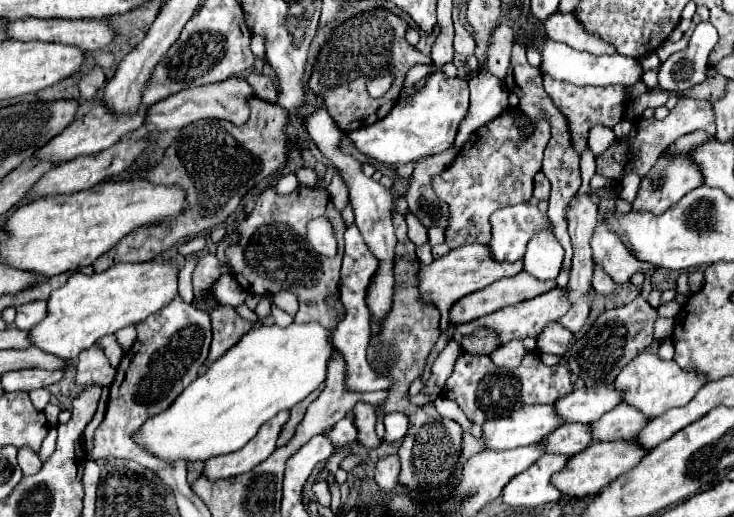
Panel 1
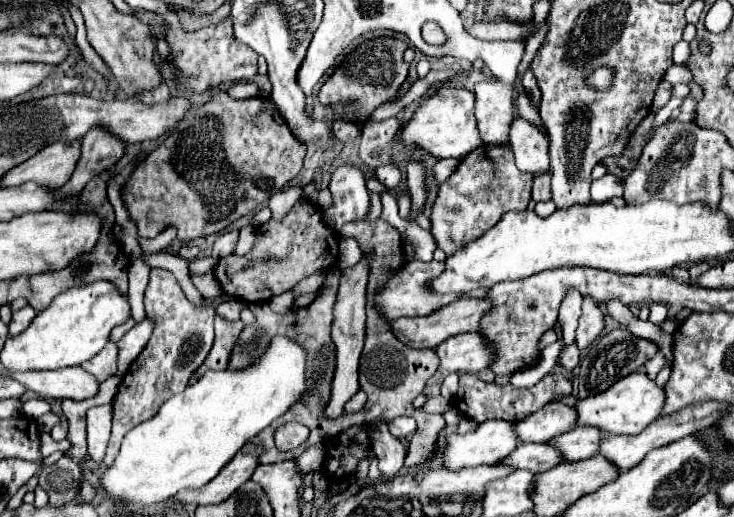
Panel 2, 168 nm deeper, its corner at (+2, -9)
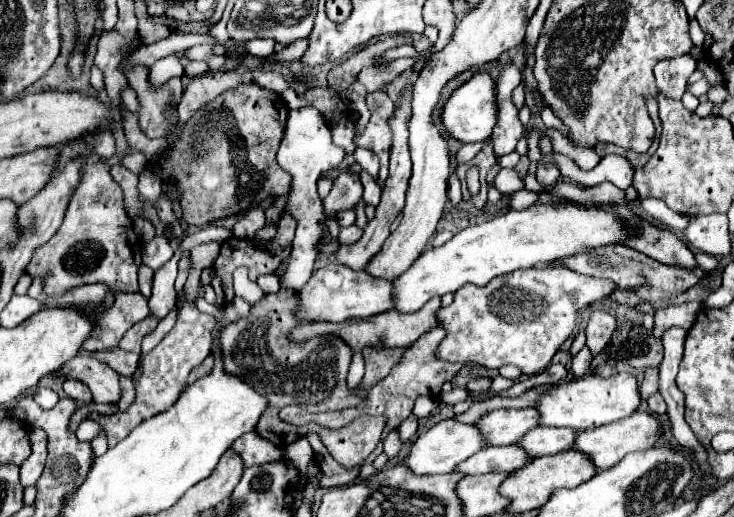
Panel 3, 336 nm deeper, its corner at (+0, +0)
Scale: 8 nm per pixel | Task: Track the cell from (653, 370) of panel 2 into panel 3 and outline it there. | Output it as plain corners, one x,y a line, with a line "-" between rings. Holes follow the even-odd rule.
646,370
644,382
642,382
642,388
640,388
642,400
648,400
656,392
658,392
658,370

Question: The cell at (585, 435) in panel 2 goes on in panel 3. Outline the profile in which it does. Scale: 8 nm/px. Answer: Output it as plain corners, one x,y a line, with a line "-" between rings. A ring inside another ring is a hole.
536,426
524,438
520,438
520,448
530,454
530,458
536,456
548,456
558,454
562,450
568,450
574,446
576,430
572,428
548,428
548,426

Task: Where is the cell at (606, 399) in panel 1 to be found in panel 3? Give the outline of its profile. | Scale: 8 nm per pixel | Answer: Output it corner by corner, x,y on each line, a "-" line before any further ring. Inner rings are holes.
532,408
522,410
492,410
484,414
474,426
484,434
488,446
506,446
516,444
528,430
538,424
538,412

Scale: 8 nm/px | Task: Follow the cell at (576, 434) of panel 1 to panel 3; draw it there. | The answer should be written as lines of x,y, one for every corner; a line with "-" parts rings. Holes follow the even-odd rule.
486,446
484,450
478,450
472,454
472,458
466,458
456,466
454,472
460,472
464,476
468,474
484,474
484,472
512,472
522,468
526,462
530,462
528,454
520,446

